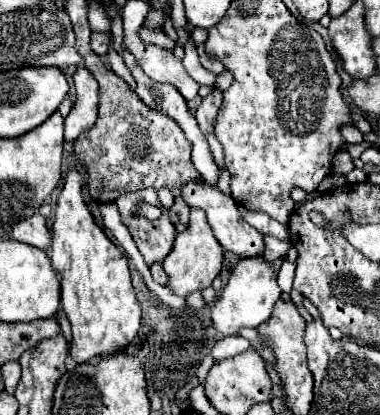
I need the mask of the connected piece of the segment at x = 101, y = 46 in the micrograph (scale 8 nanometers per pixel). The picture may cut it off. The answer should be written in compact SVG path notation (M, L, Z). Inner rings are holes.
M92 33L92 49L98 55L106 55L108 53L108 43L110 43L108 33Z

